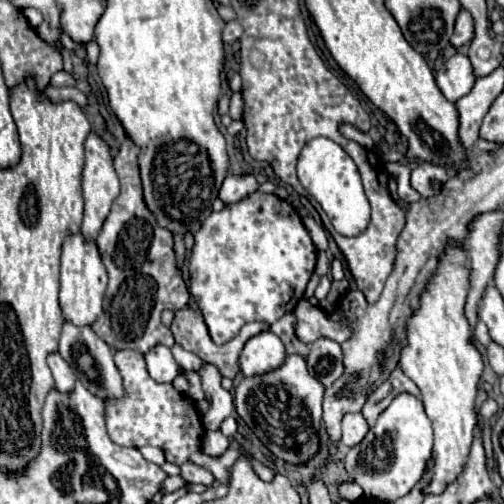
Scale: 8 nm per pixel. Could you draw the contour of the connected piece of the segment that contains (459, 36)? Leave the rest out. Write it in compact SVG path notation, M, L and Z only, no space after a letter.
M463 8L463 10L459 12L459 16L457 16L457 22L455 22L455 34L451 36L451 44L453 44L455 48L459 48L459 46L471 42L473 32L475 32L475 22L471 20L471 14Z

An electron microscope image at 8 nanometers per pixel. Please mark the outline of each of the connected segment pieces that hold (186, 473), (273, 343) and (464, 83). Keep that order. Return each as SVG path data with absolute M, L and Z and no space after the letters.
M191 462L181 464L181 478L185 482L197 482L197 484L203 484L203 486L211 486L213 480L215 480L207 470L203 470L203 468L199 468Z
M265 330L251 336L245 342L243 352L239 356L239 366L245 376L255 376L279 368L283 360L285 360L283 342L271 330Z
M463 52L453 54L435 76L439 90L445 94L445 98L449 102L455 102L461 96L465 96L473 88L475 80L477 80L477 76L475 76L473 64L471 64L469 56Z

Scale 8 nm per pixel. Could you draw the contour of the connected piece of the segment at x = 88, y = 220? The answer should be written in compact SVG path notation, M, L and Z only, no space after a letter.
M89 132L85 140L85 168L83 168L83 198L85 198L85 214L83 214L83 224L81 224L81 234L87 240L95 240L107 214L113 204L113 200L119 196L119 178L113 168L113 156L109 146L101 140L97 132Z

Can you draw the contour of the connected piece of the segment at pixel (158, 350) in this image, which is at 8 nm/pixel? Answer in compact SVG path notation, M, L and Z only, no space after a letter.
M163 344L151 348L151 352L145 354L145 362L155 382L173 382L173 378L181 372L179 364L175 364L175 358L171 356L171 350Z

